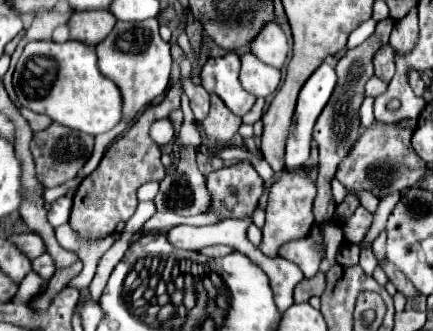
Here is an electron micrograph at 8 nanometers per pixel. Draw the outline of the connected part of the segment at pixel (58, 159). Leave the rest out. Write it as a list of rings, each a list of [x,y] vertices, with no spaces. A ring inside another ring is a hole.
[[[52,123],[46,131],[34,133],[32,143],[30,143],[30,151],[34,155],[34,163],[36,163],[36,175],[42,181],[44,187],[56,187],[72,177],[76,177],[76,173],[84,167],[86,159],[92,155],[92,147],[94,147],[94,137],[68,129],[64,125]]]

